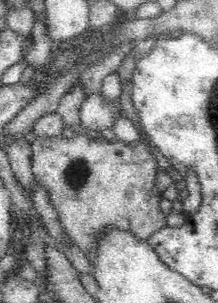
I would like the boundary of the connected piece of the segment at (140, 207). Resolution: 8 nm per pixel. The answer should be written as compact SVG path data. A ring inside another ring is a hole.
M74 134L73 137L67 138L61 136L52 136L52 138L40 138L35 137L33 143L31 144L31 148L33 151L32 156L32 168L33 175L35 176L35 180L37 184L44 187L44 190L49 194L49 200L52 203L52 206L58 212L58 218L66 236L68 236L68 240L75 244L83 250L84 252L88 252L90 254L88 256L89 260L94 260L94 252L96 252L96 248L98 248L98 238L106 232L106 230L110 230L110 228L115 228L116 230L128 230L130 231L140 242L147 241L152 234L158 232L161 228L166 226L166 215L161 211L160 203L162 200L162 194L156 188L156 173L160 171L160 168L156 164L156 159L151 153L151 146L146 146L142 142L141 139L138 142L134 142L134 144L126 144L122 142L116 137L117 141L110 143L110 141L104 139L103 137L97 135L94 139L91 137L87 137L84 134Z

